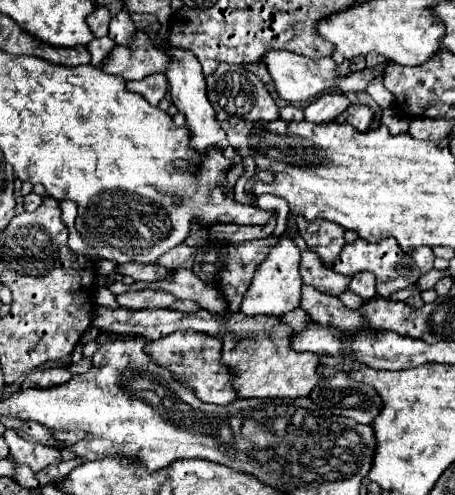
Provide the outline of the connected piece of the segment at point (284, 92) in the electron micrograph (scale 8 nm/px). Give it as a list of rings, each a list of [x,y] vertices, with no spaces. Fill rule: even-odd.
[[[269,50],[259,60],[259,64],[267,68],[277,94],[283,100],[289,100],[289,102],[305,102],[309,98],[315,98],[315,96],[331,90],[333,88],[333,80],[337,76],[345,76],[345,74],[351,72],[347,60],[343,64],[337,64],[331,56],[311,60],[307,56],[301,56],[301,54],[295,54],[295,52],[289,52],[289,50]]]

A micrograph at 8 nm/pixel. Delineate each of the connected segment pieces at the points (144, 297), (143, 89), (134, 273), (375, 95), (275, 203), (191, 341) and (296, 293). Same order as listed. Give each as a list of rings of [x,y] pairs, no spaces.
[[[151,288],[119,294],[119,296],[115,296],[115,300],[117,300],[117,304],[119,304],[121,308],[127,308],[127,310],[169,308],[169,306],[173,306],[173,304],[177,302],[173,294],[163,292],[163,290],[151,290]]]
[[[153,74],[145,80],[139,82],[127,82],[127,90],[141,94],[151,106],[159,106],[159,102],[165,98],[167,94],[167,78],[165,74]]]
[[[129,262],[129,264],[123,264],[119,268],[121,274],[125,276],[131,276],[133,280],[141,280],[141,282],[153,282],[153,280],[161,280],[165,276],[169,276],[169,270],[157,266],[157,264],[137,264],[137,262]]]
[[[381,72],[367,84],[367,90],[365,90],[365,92],[367,92],[383,110],[393,106],[393,96],[391,96],[389,90],[383,86],[383,76],[381,76]]]
[[[264,194],[257,197],[257,204],[263,209],[277,209],[276,227],[273,235],[281,236],[286,231],[287,219],[290,212],[287,201],[272,194]]]
[[[179,330],[161,340],[145,344],[145,354],[151,356],[159,366],[167,368],[177,382],[191,388],[199,400],[211,404],[229,404],[237,398],[237,394],[233,392],[229,370],[221,368],[221,346],[221,340],[213,340],[203,332]]]
[[[283,234],[277,248],[273,252],[269,252],[269,256],[259,264],[253,284],[249,286],[249,290],[243,298],[241,312],[245,316],[259,316],[259,314],[283,316],[299,306],[301,286],[303,286],[303,282],[299,276],[299,248],[287,234]]]

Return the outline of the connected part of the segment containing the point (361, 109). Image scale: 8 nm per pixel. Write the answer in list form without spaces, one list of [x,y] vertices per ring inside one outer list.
[[[361,104],[351,106],[343,116],[337,118],[337,122],[351,124],[353,128],[357,128],[361,132],[365,132],[371,126],[371,120],[373,120],[373,110],[369,106],[361,106]]]

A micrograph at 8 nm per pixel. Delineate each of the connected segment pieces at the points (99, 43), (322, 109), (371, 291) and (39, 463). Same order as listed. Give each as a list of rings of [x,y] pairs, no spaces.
[[[109,36],[93,38],[87,48],[89,48],[89,52],[91,52],[91,64],[93,64],[95,68],[101,68],[101,66],[105,64],[105,60],[109,58],[109,54],[113,52],[115,42],[113,42]]]
[[[323,94],[311,104],[303,108],[305,120],[321,124],[321,122],[333,122],[341,112],[345,112],[351,106],[351,100],[345,94]]]
[[[357,272],[351,276],[351,282],[349,282],[349,290],[359,294],[363,300],[369,300],[377,294],[375,290],[375,276],[371,272]]]
[[[5,430],[3,438],[5,438],[5,442],[11,450],[11,458],[17,464],[29,466],[33,472],[39,472],[53,462],[61,462],[59,448],[45,446],[45,444],[39,444],[39,442],[27,442],[21,436],[17,436],[15,430]]]

